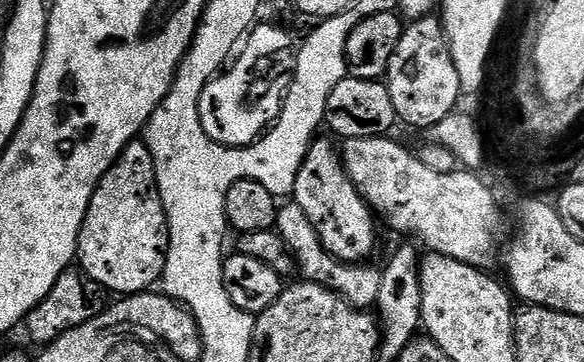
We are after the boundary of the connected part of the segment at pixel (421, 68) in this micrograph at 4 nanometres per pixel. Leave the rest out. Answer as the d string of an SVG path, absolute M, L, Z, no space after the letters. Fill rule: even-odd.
M438 18L417 19L404 26L393 61L389 61L385 82L393 97L395 118L400 124L430 129L445 121L445 117L458 108L455 106L461 100L461 92L457 65L453 65L447 34L443 32L443 24Z

